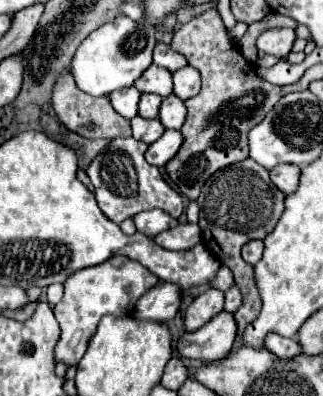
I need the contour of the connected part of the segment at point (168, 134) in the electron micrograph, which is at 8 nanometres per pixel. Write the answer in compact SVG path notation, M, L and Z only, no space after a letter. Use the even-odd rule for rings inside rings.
M166 129L164 135L148 147L148 151L146 151L146 161L148 161L150 165L164 167L166 161L170 161L170 159L178 153L180 145L182 145L182 135L180 135L180 131L170 131L170 129Z

